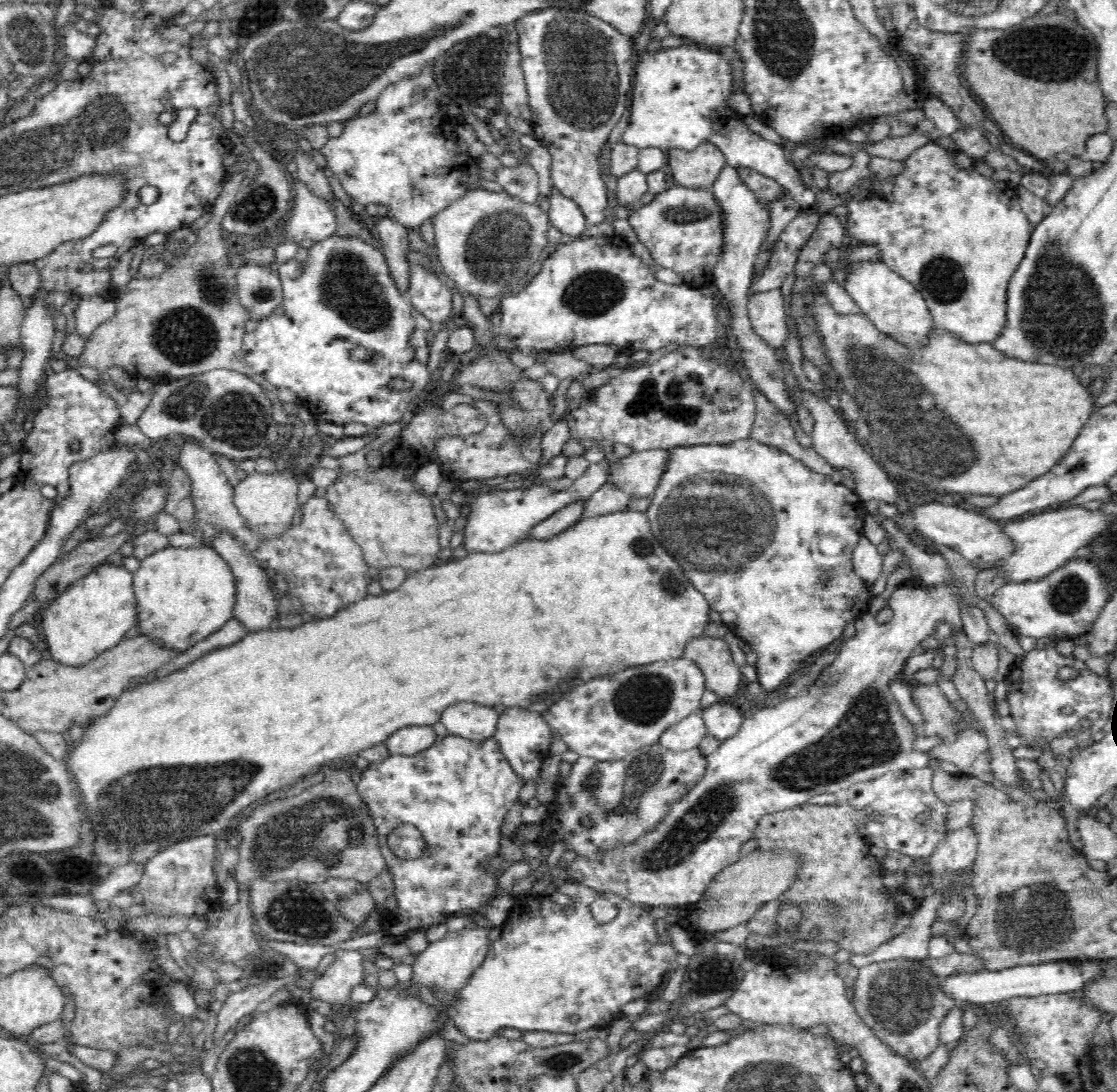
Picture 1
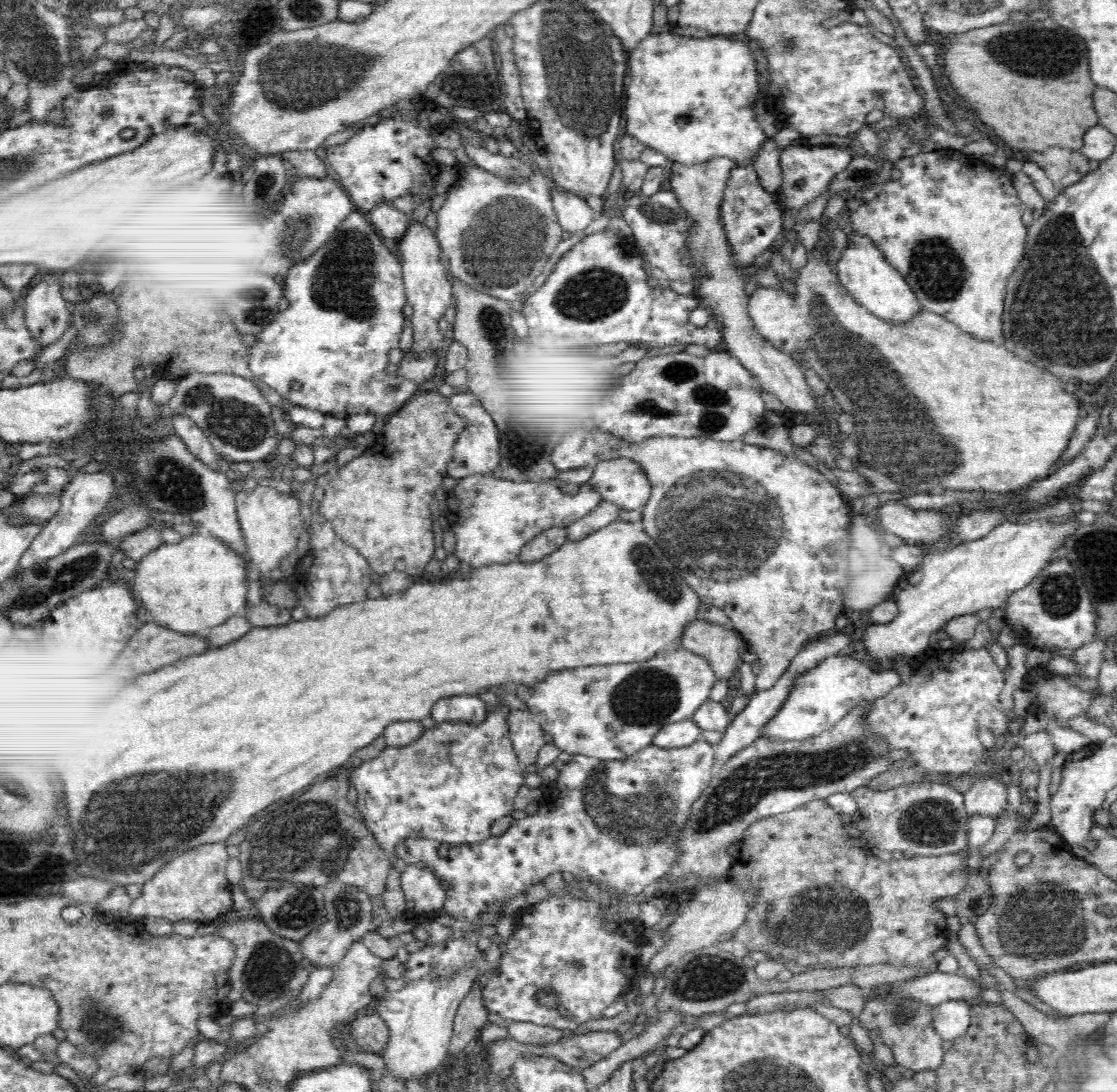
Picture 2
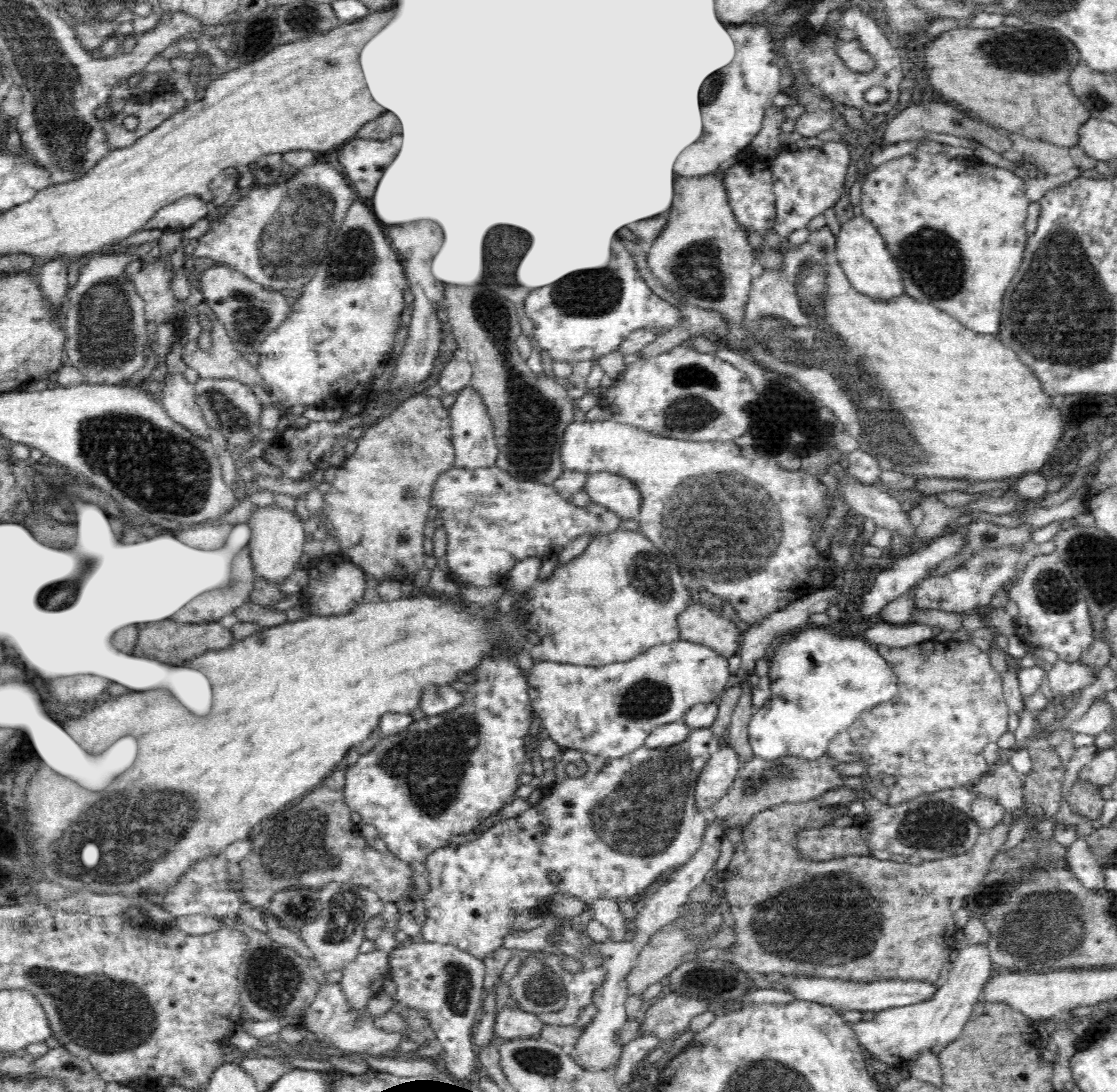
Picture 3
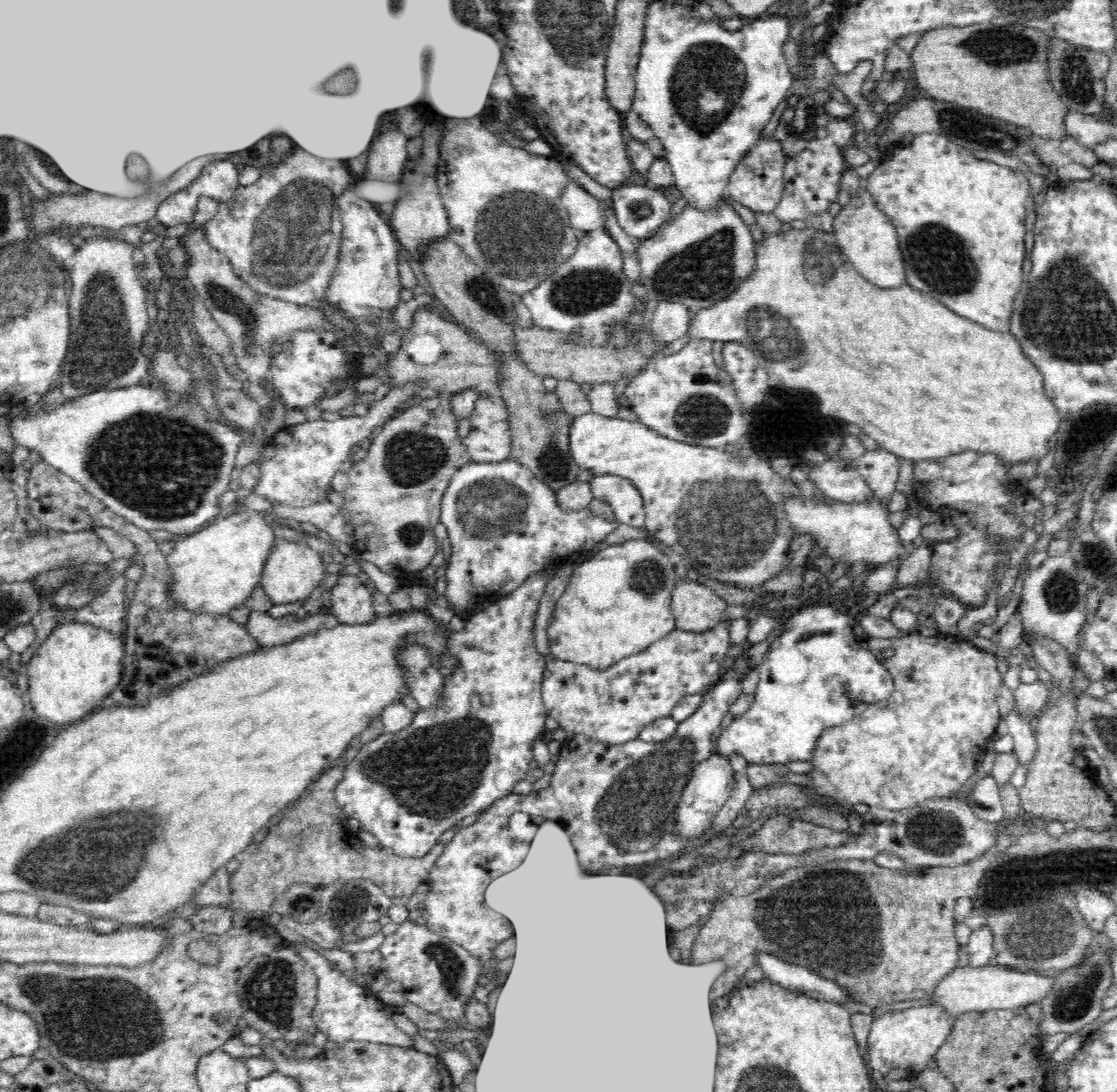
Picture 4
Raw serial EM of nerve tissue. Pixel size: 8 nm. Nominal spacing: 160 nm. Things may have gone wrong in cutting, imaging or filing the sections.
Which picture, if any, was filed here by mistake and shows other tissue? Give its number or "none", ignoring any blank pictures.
none

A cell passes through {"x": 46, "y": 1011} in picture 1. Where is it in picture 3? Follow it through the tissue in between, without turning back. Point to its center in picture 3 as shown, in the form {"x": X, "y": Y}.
{"x": 9, "y": 1020}

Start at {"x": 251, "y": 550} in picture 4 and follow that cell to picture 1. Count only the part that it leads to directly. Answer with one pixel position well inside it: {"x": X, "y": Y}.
{"x": 183, "y": 595}

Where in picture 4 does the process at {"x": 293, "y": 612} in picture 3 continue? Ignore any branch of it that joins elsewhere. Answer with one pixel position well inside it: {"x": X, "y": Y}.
{"x": 352, "y": 604}

